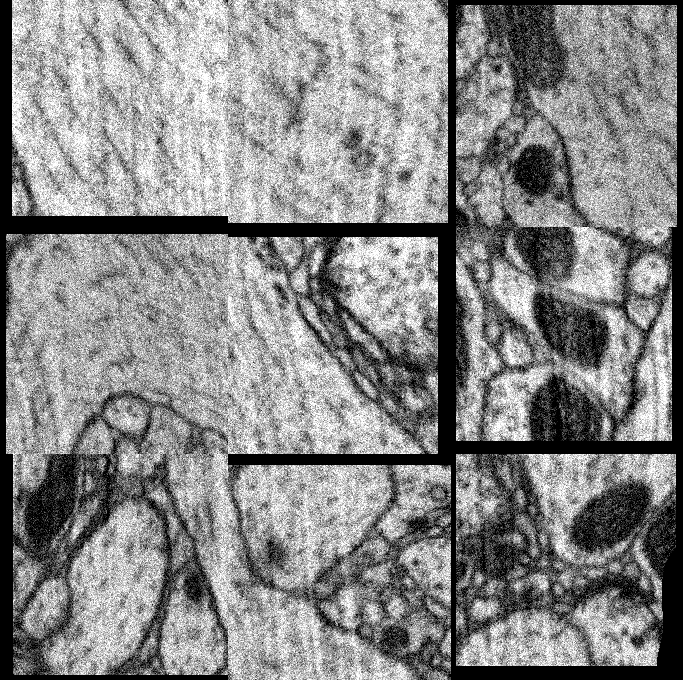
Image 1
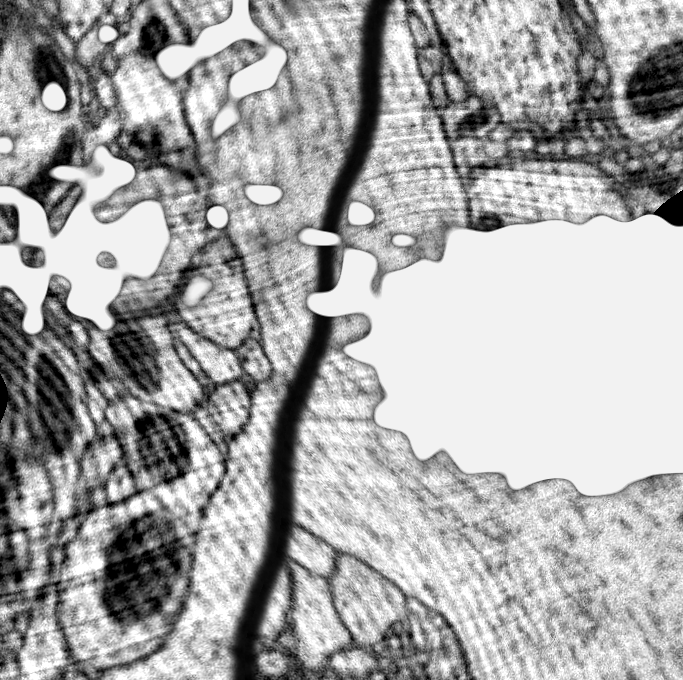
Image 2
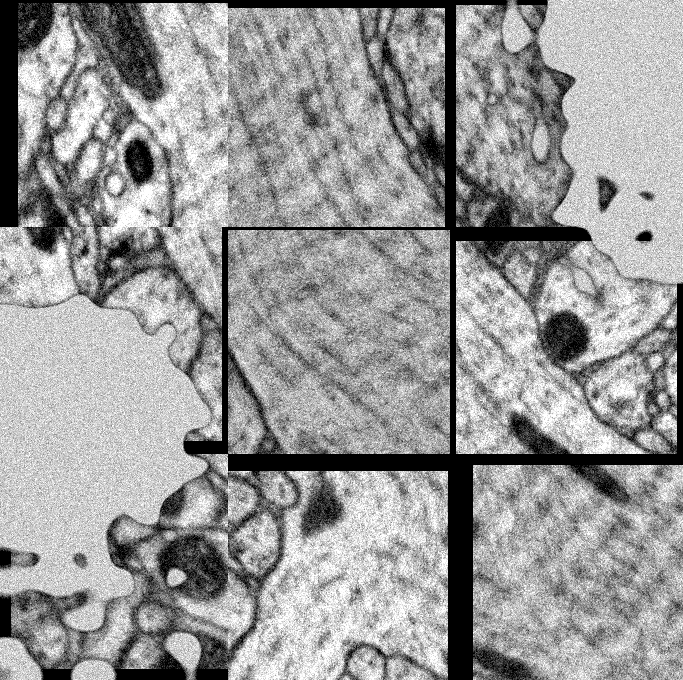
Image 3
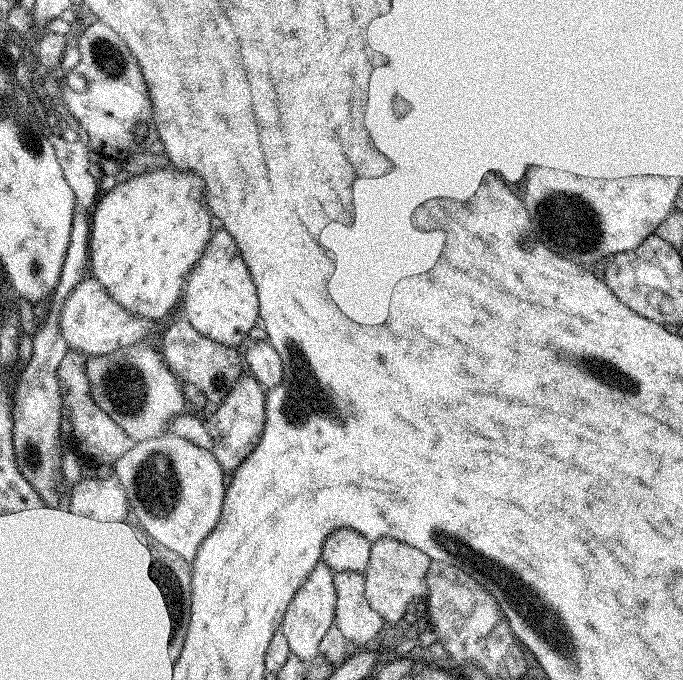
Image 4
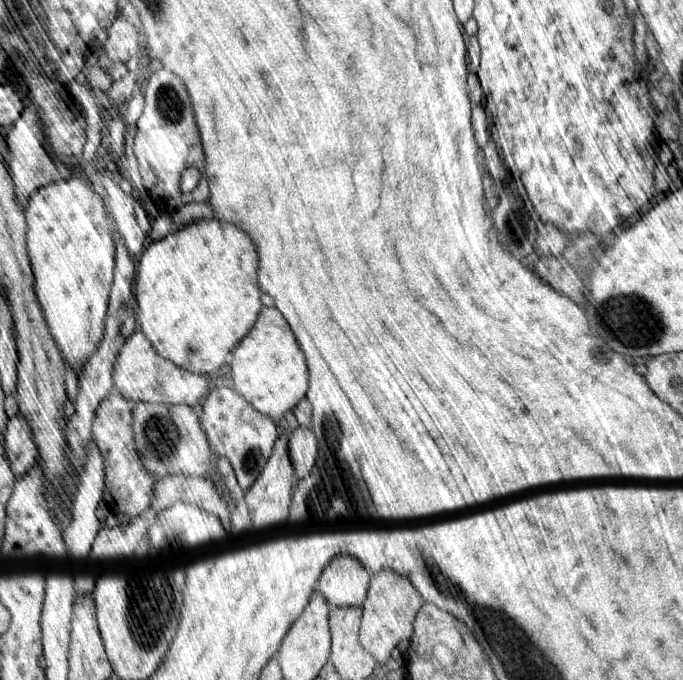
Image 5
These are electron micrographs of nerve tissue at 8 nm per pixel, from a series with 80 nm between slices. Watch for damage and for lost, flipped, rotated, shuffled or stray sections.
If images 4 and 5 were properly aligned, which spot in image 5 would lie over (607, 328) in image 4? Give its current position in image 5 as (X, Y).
(636, 420)

